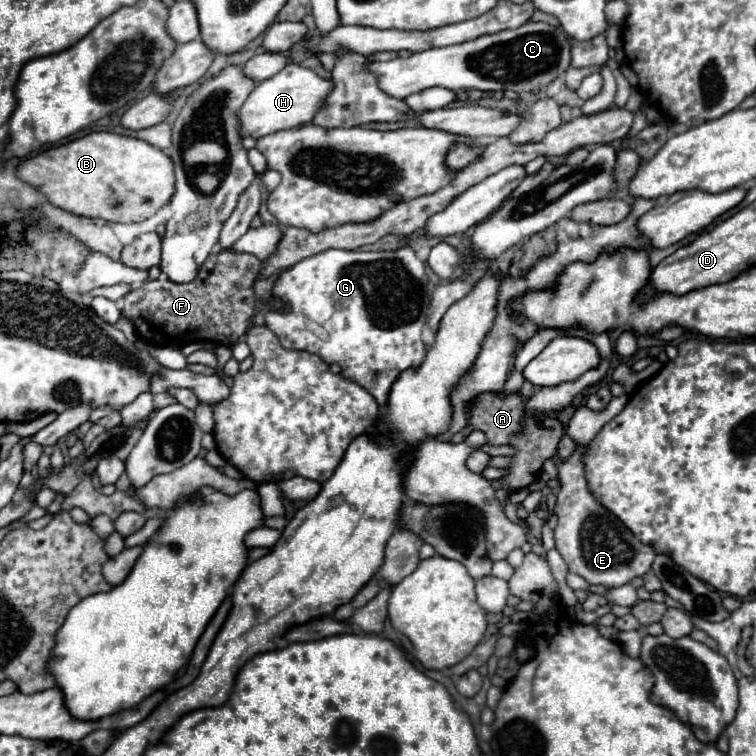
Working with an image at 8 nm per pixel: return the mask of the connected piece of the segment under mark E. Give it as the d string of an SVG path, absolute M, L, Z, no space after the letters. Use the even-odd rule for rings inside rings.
M576 446L570 458L556 458L560 492L556 496L554 514L558 516L558 524L554 528L556 550L568 564L568 570L580 574L590 584L602 584L608 588L618 588L628 584L636 576L644 576L654 562L654 548L642 544L610 510L606 510L598 498L590 492L582 456L586 454L586 446Z

